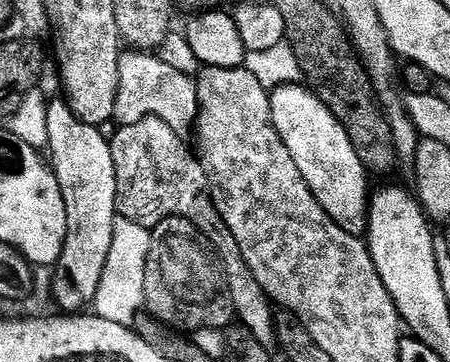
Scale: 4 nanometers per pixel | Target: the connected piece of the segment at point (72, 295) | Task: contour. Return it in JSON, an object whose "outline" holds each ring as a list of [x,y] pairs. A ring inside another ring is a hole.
{"outline":[[[64,102],[49,103],[47,155],[53,176],[59,181],[59,193],[63,193],[63,205],[67,205],[67,237],[63,241],[63,253],[51,274],[53,299],[65,313],[80,312],[84,303],[94,302],[112,241],[113,219],[118,216],[113,148],[110,140],[101,134],[98,128],[74,119]]]}

